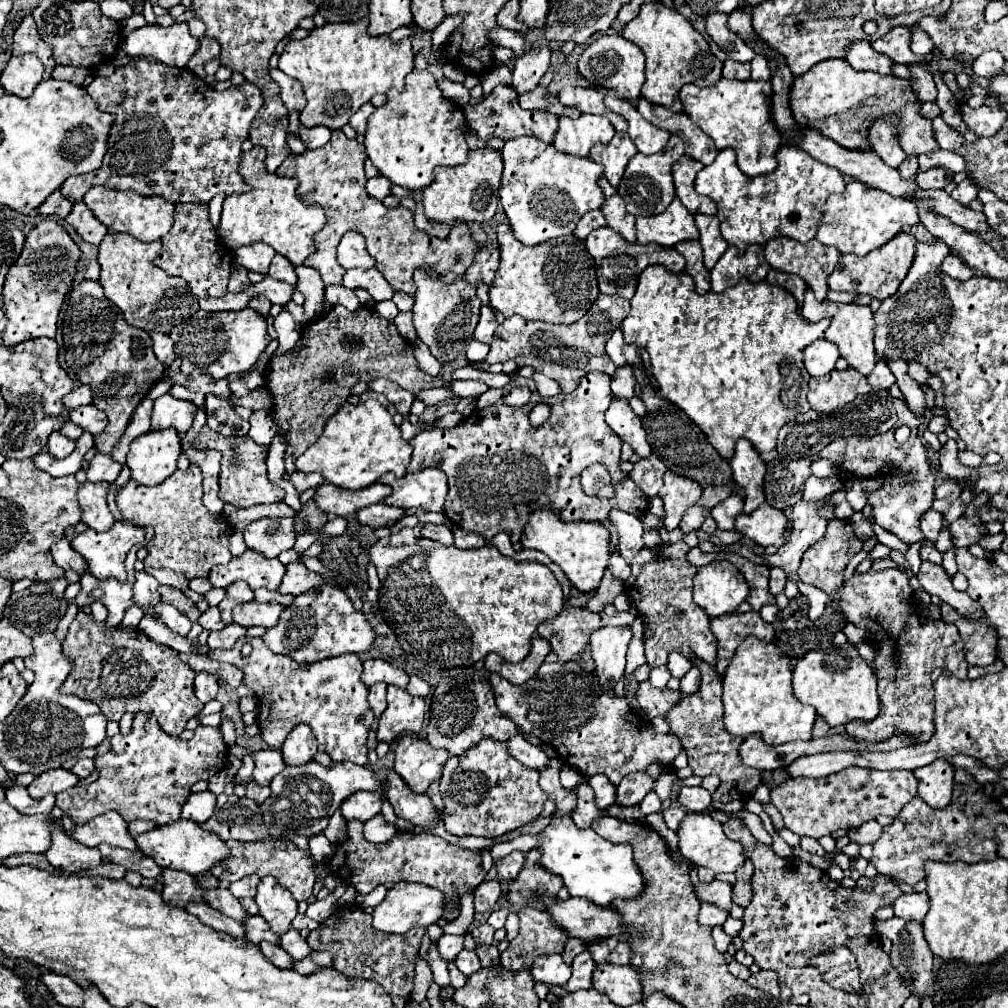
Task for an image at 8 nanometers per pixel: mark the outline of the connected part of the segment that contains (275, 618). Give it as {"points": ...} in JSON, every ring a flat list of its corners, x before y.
{"points":[[247,602,247,604,239,604,233,610,233,622,249,628,249,626,265,626,271,628,279,622,279,614,281,614,283,606,277,602,267,602,267,604,259,604,259,602]]}

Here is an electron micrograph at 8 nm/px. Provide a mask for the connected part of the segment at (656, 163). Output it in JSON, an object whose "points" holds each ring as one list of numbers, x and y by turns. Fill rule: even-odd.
{"points":[[673,136,669,144,659,154,635,154,625,170,625,176,619,184,619,194,627,204,627,212,633,216,657,216,667,210,667,206,675,198,675,186,671,176,671,166,685,154,685,144,679,136]]}

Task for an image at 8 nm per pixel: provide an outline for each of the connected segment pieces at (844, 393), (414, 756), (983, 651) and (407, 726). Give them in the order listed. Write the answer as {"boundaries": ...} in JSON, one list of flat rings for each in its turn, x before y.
{"boundaries":[[[855,368,833,370,827,376,809,380,809,404,819,412,833,412,841,404,851,402,857,396,859,379,863,376]],[[401,736,395,748,395,772,413,792,423,794,431,782,441,778,441,768,447,758,447,750,437,750,421,738]],[[941,606,943,620,955,624,965,642,965,658,971,666,989,666,997,660,997,636,995,630,987,630,981,622,967,622,967,618,959,618,951,606]],[[387,686,387,710,379,718,377,740,391,744,399,734,417,734,423,728,425,702,407,690]]]}

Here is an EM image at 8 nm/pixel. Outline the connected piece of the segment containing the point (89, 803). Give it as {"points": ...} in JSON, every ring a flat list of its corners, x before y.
{"points":[[137,714,133,720,131,734,117,734,105,738,97,746,97,770,99,780,89,786,75,786,71,790,57,794,57,806,73,818,75,824,87,824,95,816,109,810,119,812,127,822,133,820,153,820,159,824,169,824,179,820,181,806,191,794,191,786,199,780,209,780,213,772,225,768,227,744,219,728,197,726,195,736,189,742,179,738,167,738,159,724,149,714]]}

